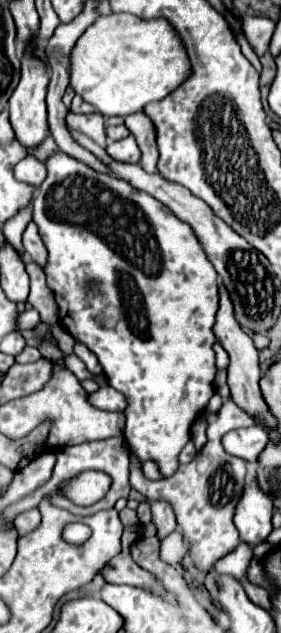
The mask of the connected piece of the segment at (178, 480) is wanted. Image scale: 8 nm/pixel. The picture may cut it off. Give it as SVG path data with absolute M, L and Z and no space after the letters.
M228 399L222 405L218 417L214 417L208 425L206 445L196 453L196 457L190 463L180 465L180 469L166 481L146 479L142 473L142 461L130 451L130 485L136 491L140 491L146 499L150 501L164 499L174 507L178 525L182 527L182 535L190 545L190 559L202 575L208 575L214 569L216 561L220 561L240 545L238 529L234 525L234 513L238 499L244 493L246 461L226 453L220 439L224 433L244 425L252 425L250 417Z

